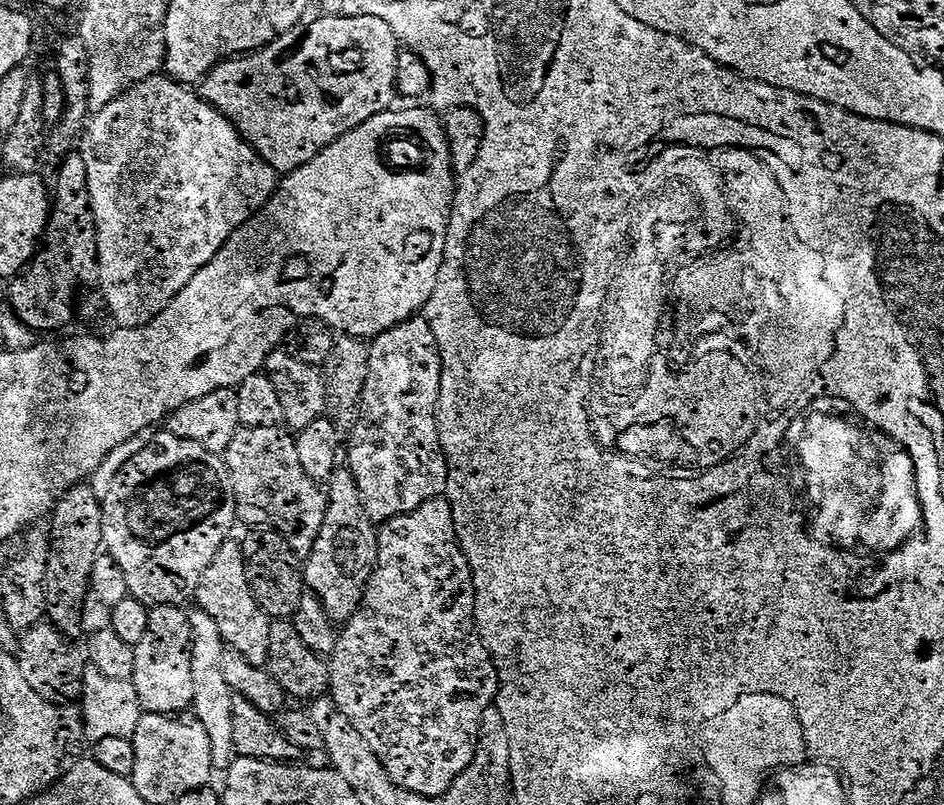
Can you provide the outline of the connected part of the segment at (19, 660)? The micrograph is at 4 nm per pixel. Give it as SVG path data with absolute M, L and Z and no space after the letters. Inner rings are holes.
M48 622L35 624L19 633L20 652L15 653L16 663L22 670L22 678L30 682L30 690L51 704L72 704L81 699L86 685L83 682L84 664L76 657L76 652L67 644L65 633Z

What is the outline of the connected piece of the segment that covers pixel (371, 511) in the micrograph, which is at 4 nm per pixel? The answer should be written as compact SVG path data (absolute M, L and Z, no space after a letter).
M427 315L411 316L406 322L386 330L370 344L371 364L368 385L370 394L365 395L360 416L355 417L352 441L347 441L346 466L358 482L362 494L362 506L373 524L379 526L387 520L398 518L407 512L418 510L422 502L444 496L448 490L448 459L440 445L440 431L436 428L436 404L440 400L440 347L434 338Z

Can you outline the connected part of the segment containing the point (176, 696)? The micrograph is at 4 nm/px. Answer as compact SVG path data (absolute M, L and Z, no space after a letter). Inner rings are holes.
M149 619L142 642L135 644L134 674L131 682L137 690L138 702L145 713L163 716L184 714L191 709L194 684L190 682L192 635L187 619Z

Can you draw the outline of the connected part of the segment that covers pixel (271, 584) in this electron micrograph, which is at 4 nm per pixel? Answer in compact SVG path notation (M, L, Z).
M252 530L248 537L243 537L244 561L248 567L248 581L250 590L254 590L254 598L258 606L269 618L295 617L298 602L306 595L306 585L302 575L301 565L298 563L297 553L292 551L283 536L271 530Z

